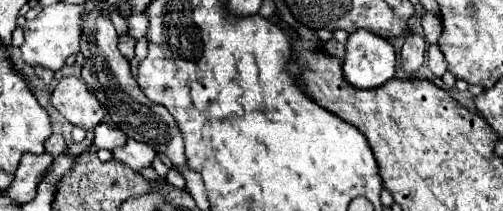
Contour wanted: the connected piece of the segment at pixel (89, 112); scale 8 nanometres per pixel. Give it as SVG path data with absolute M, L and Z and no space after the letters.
M62 78L58 82L58 86L52 92L52 106L74 126L82 126L84 130L94 128L96 124L102 122L104 116L104 108L100 106L100 102L96 100L96 96L88 90L88 86L84 84L84 80L80 78Z

